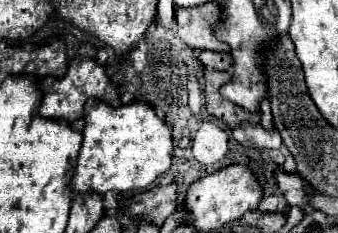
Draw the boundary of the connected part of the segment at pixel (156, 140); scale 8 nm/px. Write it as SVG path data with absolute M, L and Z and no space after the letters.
M90 99L84 105L82 147L78 153L74 177L70 181L70 189L74 195L142 191L170 169L172 151L172 131L148 103L110 107L98 99Z

